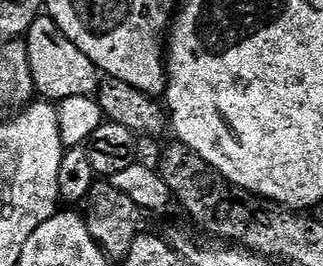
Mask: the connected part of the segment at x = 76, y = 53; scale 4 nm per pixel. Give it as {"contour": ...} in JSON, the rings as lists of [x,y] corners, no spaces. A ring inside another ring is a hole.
{"contour":[[[47,16],[38,17],[26,35],[28,55],[30,56],[30,76],[34,76],[36,94],[53,104],[70,100],[74,96],[92,96],[97,93],[102,75],[95,64],[58,28],[58,24]]]}

